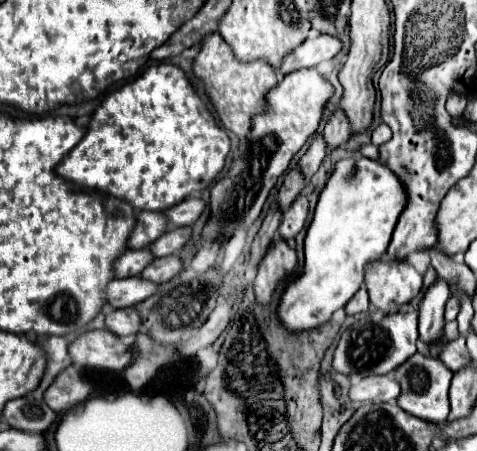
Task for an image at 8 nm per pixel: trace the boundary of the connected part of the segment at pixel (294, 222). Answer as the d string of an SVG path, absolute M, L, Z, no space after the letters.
M298 196L294 200L294 204L284 212L282 216L282 224L278 228L280 236L290 242L296 238L296 234L304 228L306 224L306 218L308 218L308 200L304 196Z

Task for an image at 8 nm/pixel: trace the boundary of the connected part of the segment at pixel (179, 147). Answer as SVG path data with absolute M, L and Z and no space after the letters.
M162 62L150 66L142 76L122 86L122 90L106 96L106 100L94 112L84 138L56 166L56 172L68 182L82 184L82 188L128 200L138 210L164 212L190 194L206 190L222 172L228 152L228 134L216 124L210 108L198 96L184 70Z

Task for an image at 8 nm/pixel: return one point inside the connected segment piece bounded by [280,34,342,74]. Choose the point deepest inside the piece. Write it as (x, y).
(315, 50)

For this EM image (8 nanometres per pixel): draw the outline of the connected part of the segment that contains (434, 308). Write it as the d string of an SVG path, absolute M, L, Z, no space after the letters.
M438 278L420 302L420 340L430 346L444 334L444 306L450 298L448 284Z

